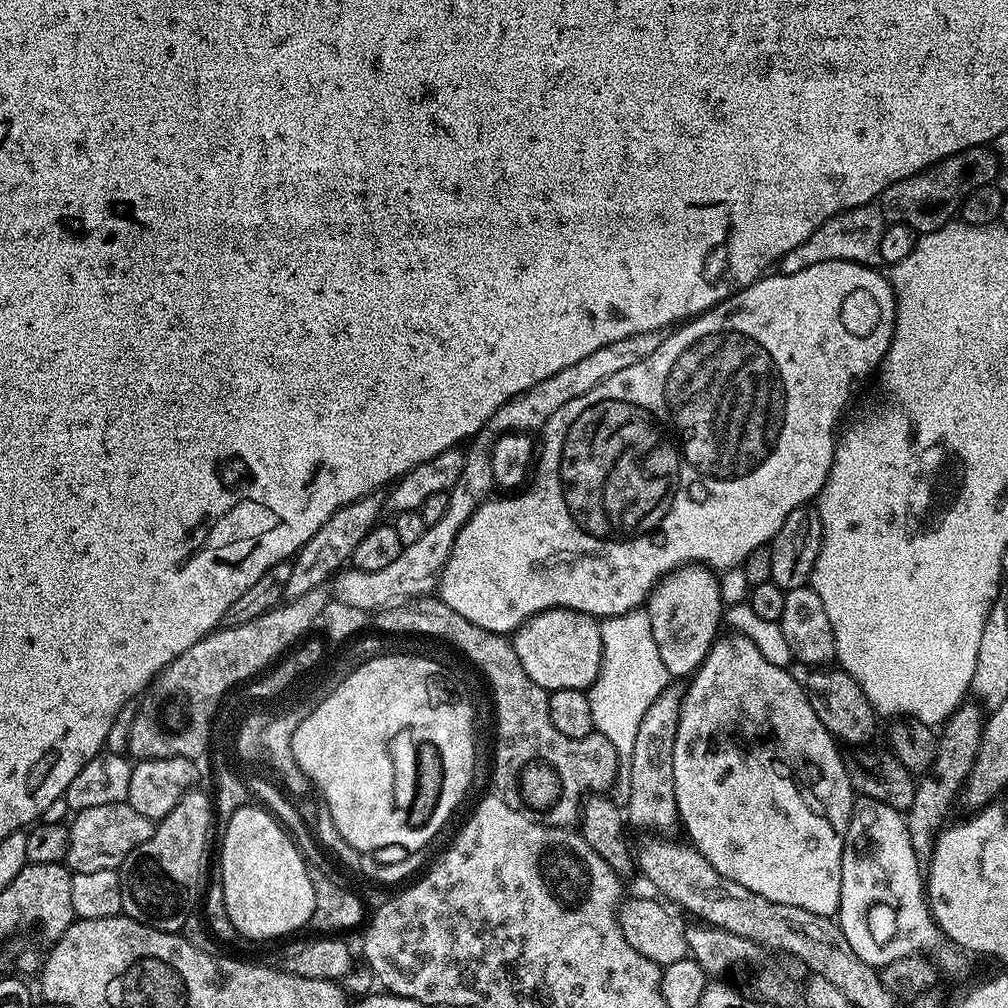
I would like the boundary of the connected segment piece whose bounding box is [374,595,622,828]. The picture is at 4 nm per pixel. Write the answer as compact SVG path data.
M435 595L385 608L375 613L374 620L381 633L424 636L443 642L448 648L457 648L488 679L492 700L496 703L495 791L514 810L524 812L539 824L566 828L579 821L585 798L607 793L617 783L622 758L614 746L610 746L610 738L598 731L586 738L566 738L566 734L558 734L550 718L549 692L526 674L507 635L474 626L470 618L462 618L458 610L450 610L450 606Z

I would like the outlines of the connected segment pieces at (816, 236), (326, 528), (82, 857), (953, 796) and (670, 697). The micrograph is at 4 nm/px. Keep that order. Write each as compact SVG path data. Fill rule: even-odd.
M875 203L863 204L861 208L852 208L849 212L839 212L834 218L827 220L821 228L816 230L802 246L794 246L790 254L786 254L778 261L780 272L798 274L804 272L806 266L818 266L818 262L834 262L845 260L855 264L876 266L881 263L880 247L886 227L886 213L883 207Z
M372 493L346 505L342 510L336 511L330 519L322 524L314 537L300 548L293 557L290 579L286 582L284 597L287 601L296 600L309 593L310 590L321 587L351 561L351 556L357 549L358 543L371 528L375 527L379 521L378 516L381 510L384 510L383 497L379 496L379 493Z
M127 802L122 804L107 804L106 806L90 806L90 810L82 810L71 817L68 829L68 854L66 864L73 873L97 872L98 870L119 869L120 863L146 838L150 838L153 821L142 818L138 810L134 810Z
M965 702L944 721L939 729L936 758L928 767L928 771L917 779L914 802L906 813L910 846L914 846L914 854L921 862L931 861L936 838L949 819L948 811L951 810L952 803L958 800L964 784L968 781L970 770L978 758L985 721L985 709L979 703Z
M675 686L665 688L654 700L654 706L646 710L642 723L638 726L638 735L634 738L634 750L627 763L626 776L628 781L628 799L626 801L626 820L629 825L640 830L651 830L656 834L672 834L680 824L680 815L674 794L674 738L678 734L680 721L681 689ZM629 768L629 770L628 770ZM648 828L653 828L648 829Z

